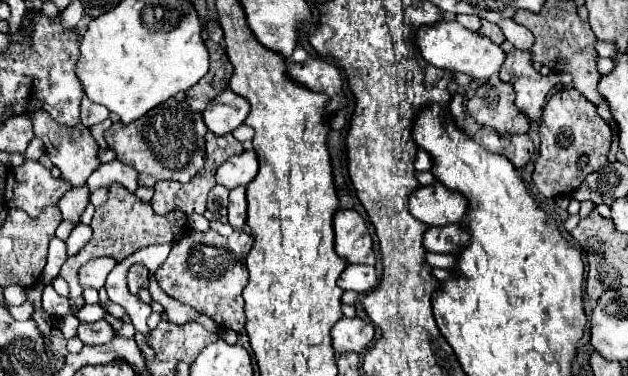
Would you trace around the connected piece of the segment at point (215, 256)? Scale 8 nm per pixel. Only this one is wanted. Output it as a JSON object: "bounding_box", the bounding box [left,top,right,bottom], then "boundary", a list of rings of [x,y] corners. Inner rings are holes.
{"bounding_box":[155,231,251,333],"boundary":[[[189,231],[173,245],[167,261],[155,271],[155,279],[169,297],[209,315],[219,327],[241,333],[245,327],[241,291],[247,285],[247,267],[243,261],[251,245],[251,235],[243,231],[235,231],[231,237],[221,237],[215,231]]]}

